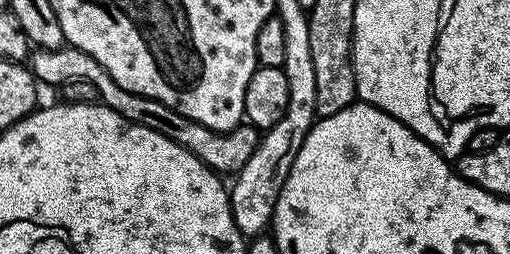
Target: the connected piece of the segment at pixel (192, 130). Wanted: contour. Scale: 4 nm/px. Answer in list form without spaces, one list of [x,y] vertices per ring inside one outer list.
[[[73,47],[35,48],[28,58],[28,68],[33,73],[35,81],[43,86],[61,87],[64,83],[73,81],[92,83],[92,87],[96,87],[101,104],[107,105],[109,109],[119,113],[131,125],[148,127],[148,131],[160,131],[160,135],[172,139],[172,143],[180,143],[180,147],[192,151],[209,169],[219,175],[238,174],[244,167],[244,163],[248,163],[248,159],[252,159],[252,153],[258,146],[260,133],[253,125],[243,123],[230,129],[227,133],[216,133],[214,130],[180,115],[180,111],[168,107],[156,99],[148,99],[144,95],[136,95],[132,91],[120,87],[120,83],[116,83],[116,79],[112,79],[112,75],[108,75],[108,71],[104,71],[104,67],[100,67],[100,63],[96,63],[96,59],[92,59],[92,55],[79,49]]]

